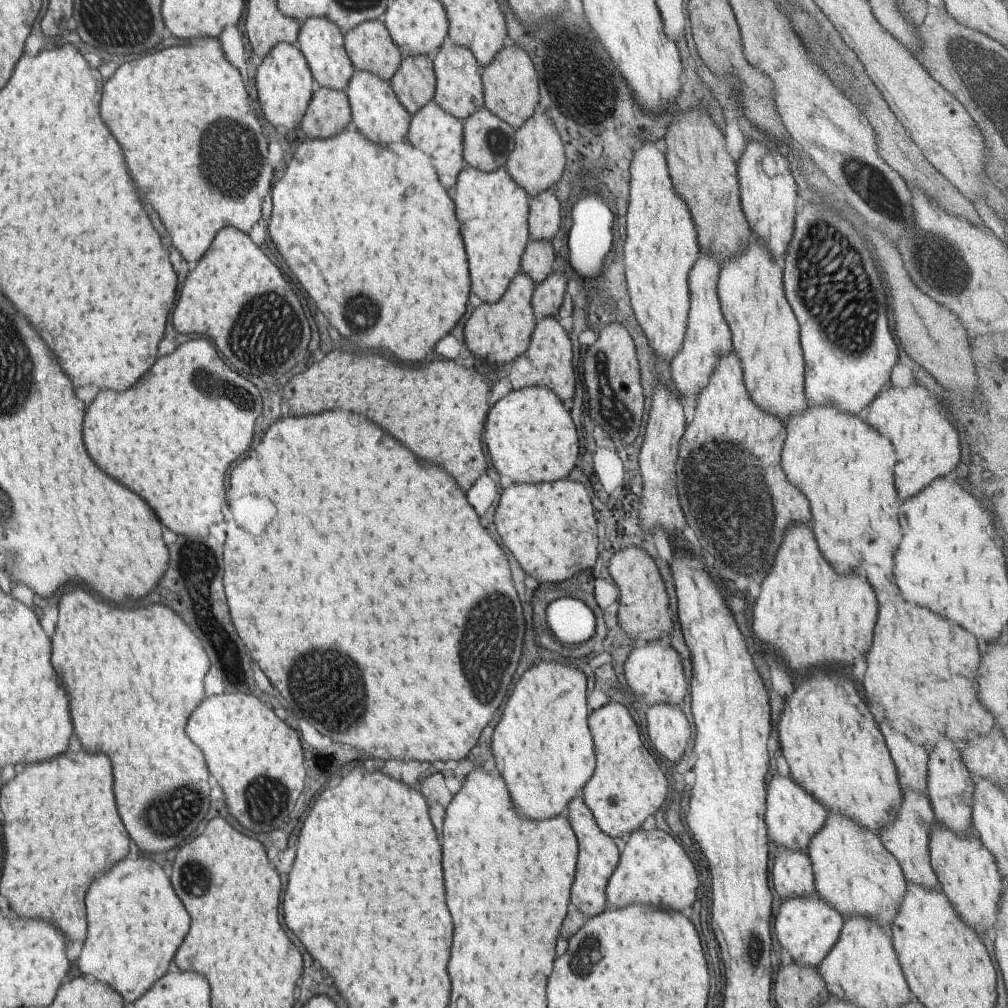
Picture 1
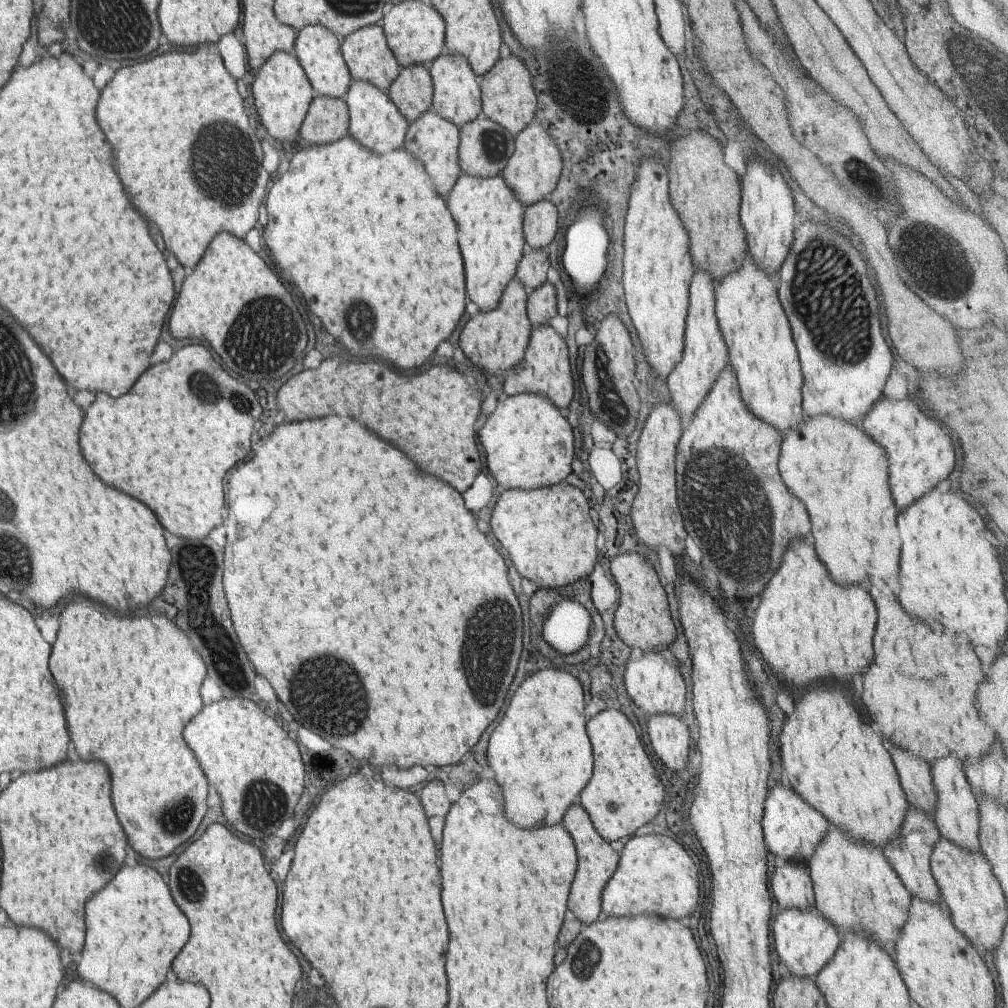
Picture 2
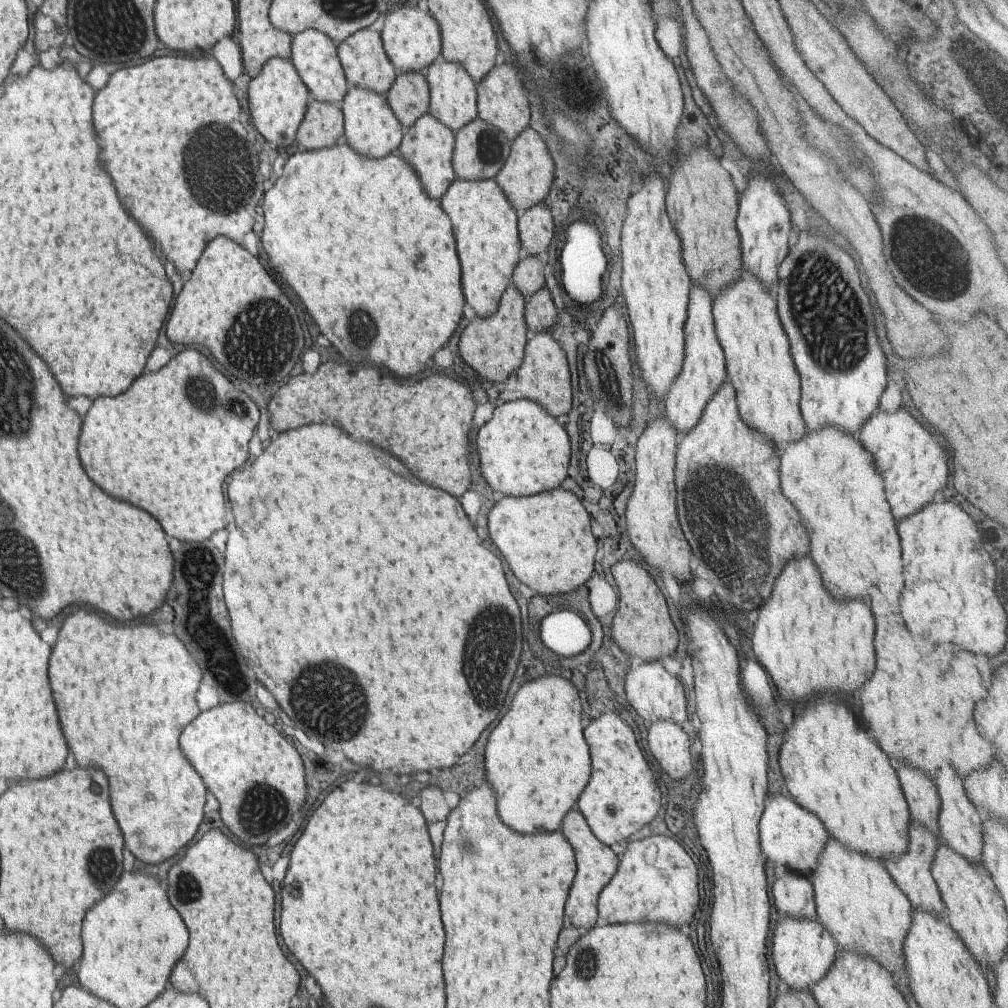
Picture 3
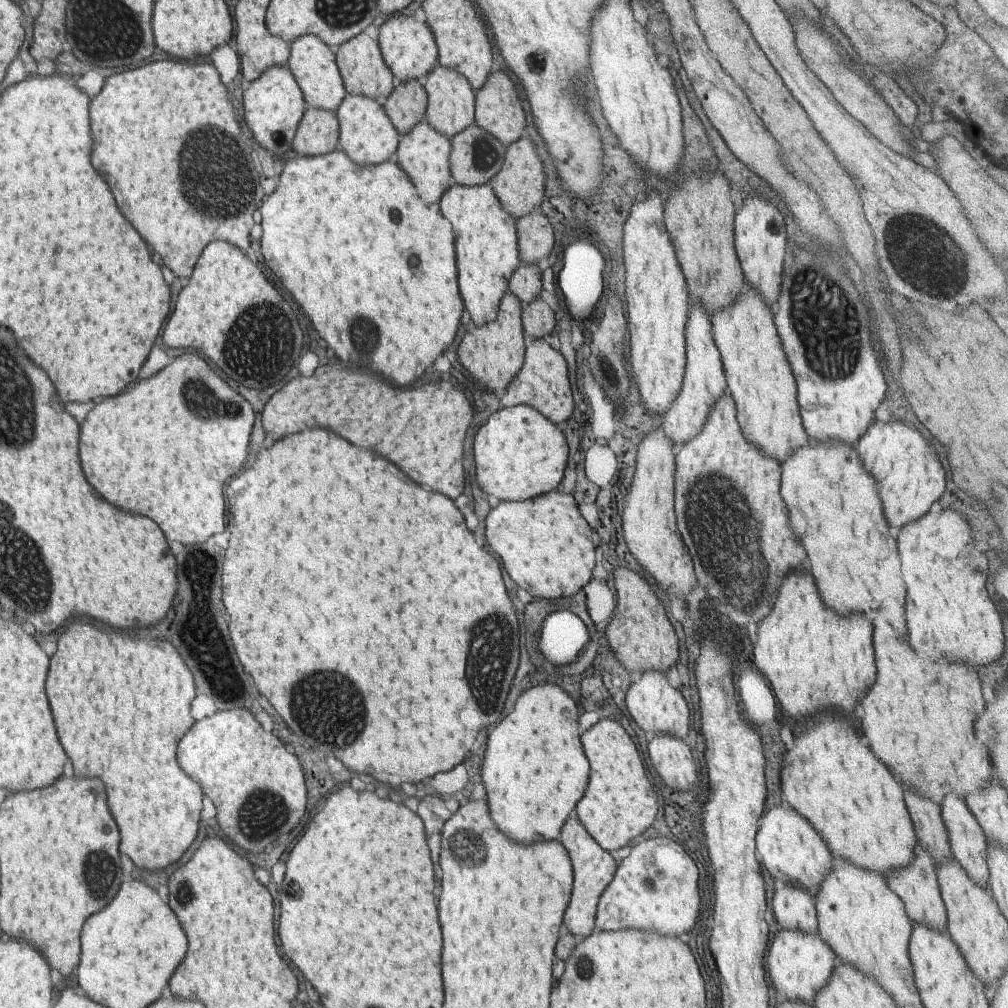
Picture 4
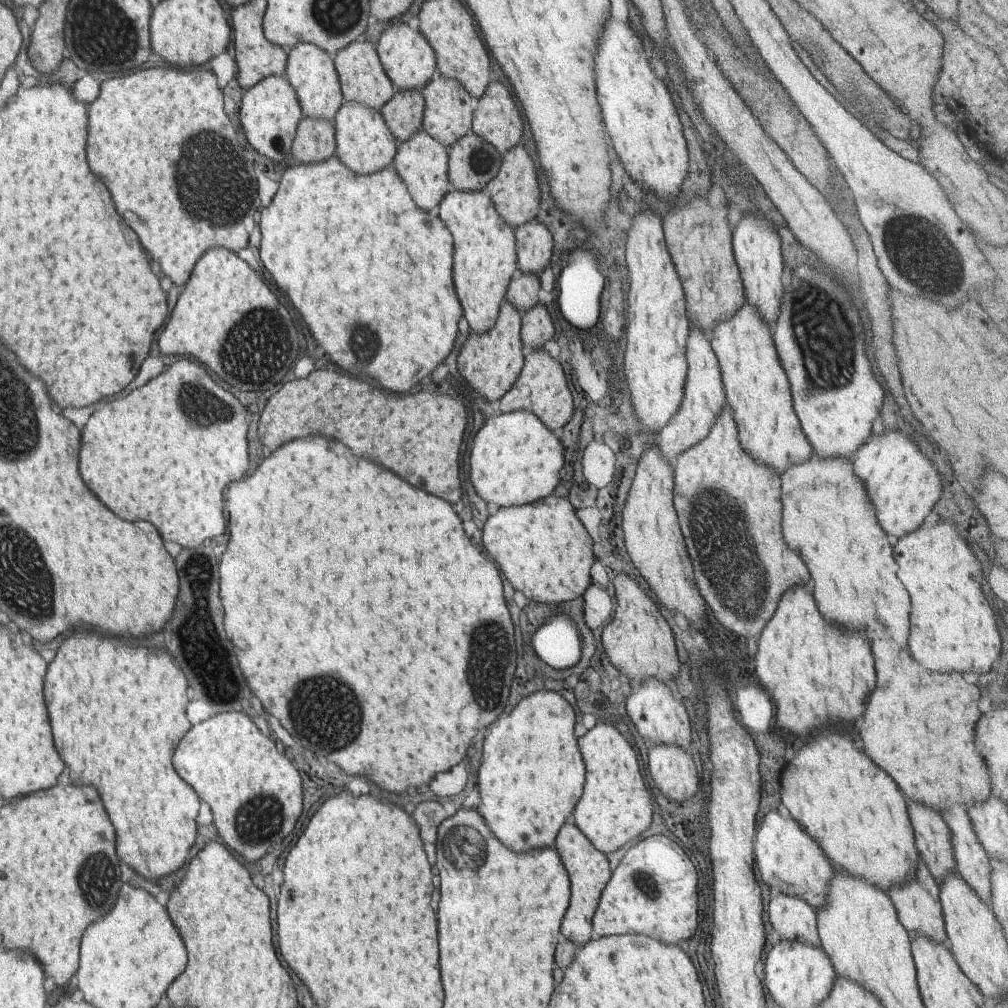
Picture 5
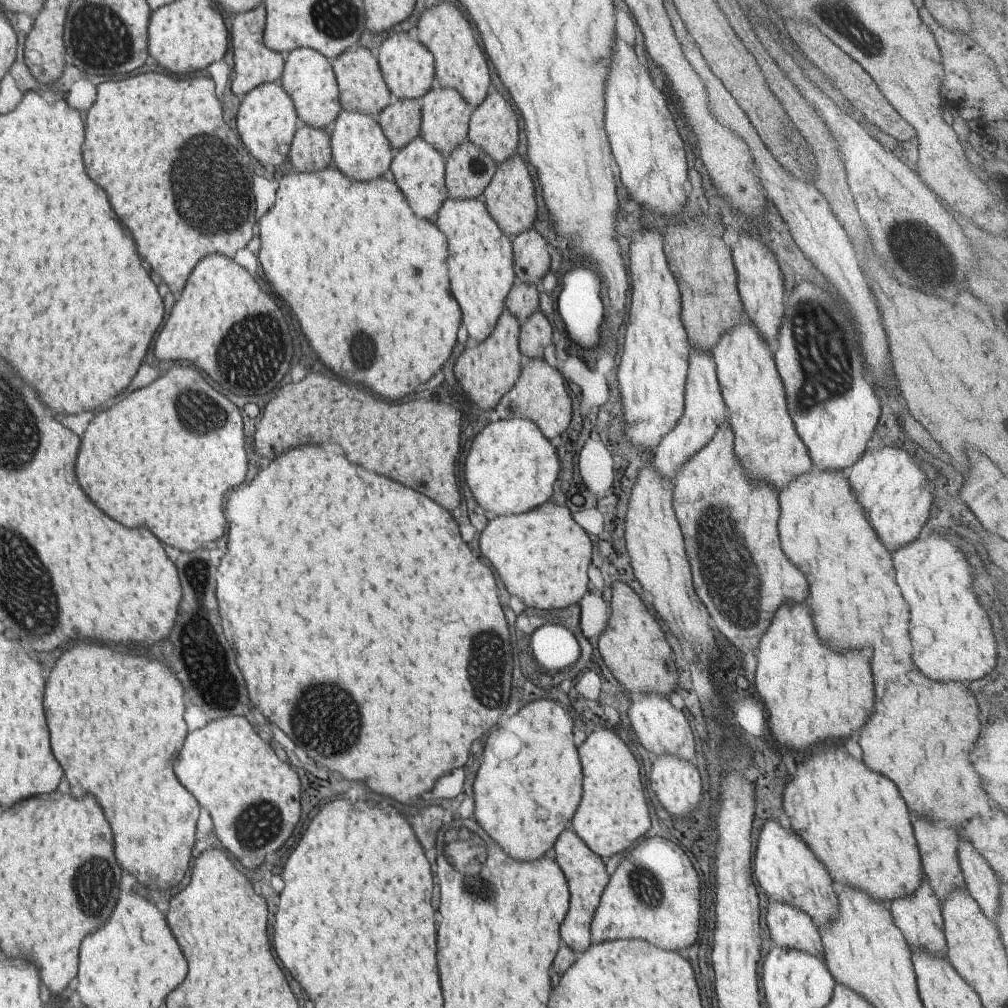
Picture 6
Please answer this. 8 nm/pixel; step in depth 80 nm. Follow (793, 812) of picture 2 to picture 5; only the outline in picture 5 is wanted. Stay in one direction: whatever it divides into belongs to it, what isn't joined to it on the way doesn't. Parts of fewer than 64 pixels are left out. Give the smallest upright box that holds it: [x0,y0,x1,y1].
[754,810,835,910]

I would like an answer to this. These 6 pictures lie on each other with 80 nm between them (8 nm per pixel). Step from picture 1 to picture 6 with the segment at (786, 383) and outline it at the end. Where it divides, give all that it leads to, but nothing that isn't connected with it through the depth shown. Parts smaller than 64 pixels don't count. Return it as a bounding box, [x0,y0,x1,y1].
[711,316,814,492]

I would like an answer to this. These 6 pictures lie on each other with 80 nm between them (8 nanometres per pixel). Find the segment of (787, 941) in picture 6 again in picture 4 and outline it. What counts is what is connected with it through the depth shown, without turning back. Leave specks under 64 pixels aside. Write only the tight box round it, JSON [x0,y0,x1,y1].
[772,883,819,932]

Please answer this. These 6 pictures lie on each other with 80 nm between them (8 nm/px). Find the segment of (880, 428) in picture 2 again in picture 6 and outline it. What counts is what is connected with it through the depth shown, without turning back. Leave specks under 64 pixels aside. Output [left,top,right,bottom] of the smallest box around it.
[847,446,934,552]

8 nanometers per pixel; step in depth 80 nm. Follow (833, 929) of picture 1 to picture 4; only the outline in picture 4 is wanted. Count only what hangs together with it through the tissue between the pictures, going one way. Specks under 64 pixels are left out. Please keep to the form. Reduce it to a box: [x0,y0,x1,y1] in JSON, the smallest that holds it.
[766,930,838,1004]

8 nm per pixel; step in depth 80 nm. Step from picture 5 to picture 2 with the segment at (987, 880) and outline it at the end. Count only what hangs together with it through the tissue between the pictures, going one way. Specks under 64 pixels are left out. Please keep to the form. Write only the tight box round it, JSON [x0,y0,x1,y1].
[930,757,981,852]

